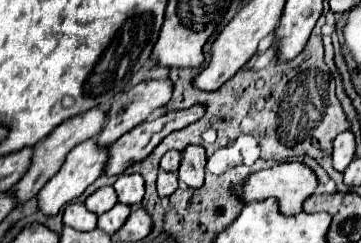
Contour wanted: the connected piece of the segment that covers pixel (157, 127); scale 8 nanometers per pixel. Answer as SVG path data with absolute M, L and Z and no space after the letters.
M194 106L190 110L170 112L166 116L158 116L152 122L144 122L142 126L136 126L134 130L126 132L110 146L104 174L106 176L122 174L128 166L142 162L170 132L182 130L188 124L200 120L202 116L204 110L200 106Z

